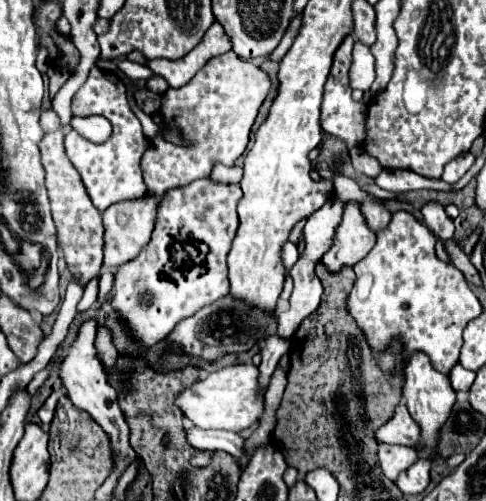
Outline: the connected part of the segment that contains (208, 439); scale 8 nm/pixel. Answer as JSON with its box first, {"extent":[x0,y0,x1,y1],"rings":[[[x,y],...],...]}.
{"extent":[183,420,245,460],"rings":[[[185,420],[183,424],[185,424],[185,436],[187,436],[189,446],[193,446],[197,450],[225,450],[237,460],[245,454],[245,440],[235,432],[201,430],[193,424],[189,424],[189,420]]]}

